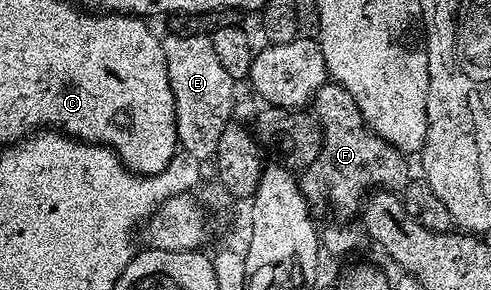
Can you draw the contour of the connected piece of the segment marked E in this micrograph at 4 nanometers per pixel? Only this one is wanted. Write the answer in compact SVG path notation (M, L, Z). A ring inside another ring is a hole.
M177 35L161 37L163 55L167 59L167 79L175 99L177 144L198 163L212 158L219 147L219 135L231 124L233 89L235 82L215 56L212 40L205 35Z

